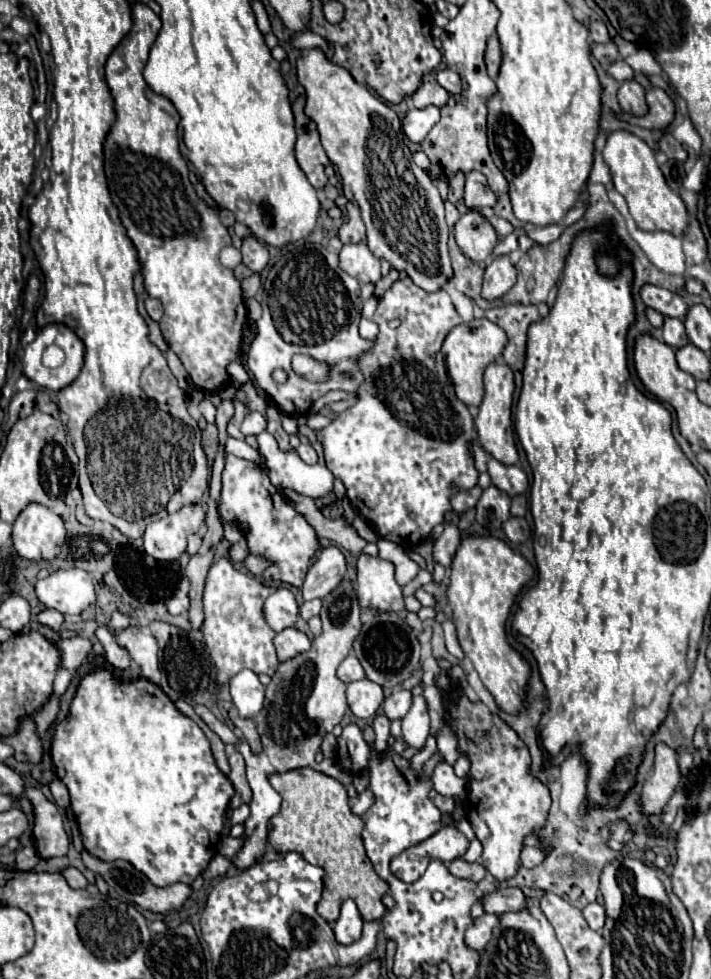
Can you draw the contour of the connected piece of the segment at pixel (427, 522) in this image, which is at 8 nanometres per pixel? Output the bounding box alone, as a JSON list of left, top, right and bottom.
[321,278,479,546]

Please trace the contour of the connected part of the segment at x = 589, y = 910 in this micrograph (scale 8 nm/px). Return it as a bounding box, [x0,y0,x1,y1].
[583,902,605,930]

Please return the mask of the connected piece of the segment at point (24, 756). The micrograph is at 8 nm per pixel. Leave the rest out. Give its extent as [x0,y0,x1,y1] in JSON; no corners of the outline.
[3,718,43,764]

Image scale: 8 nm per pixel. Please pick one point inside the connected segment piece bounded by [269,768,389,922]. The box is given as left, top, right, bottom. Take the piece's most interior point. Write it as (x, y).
(315, 820)

